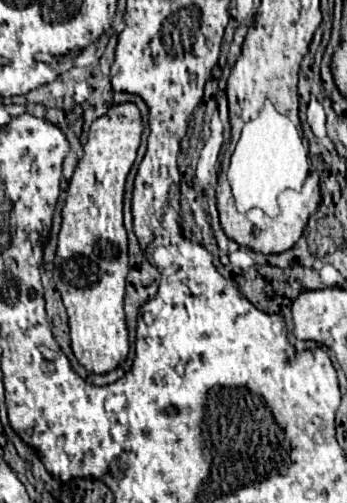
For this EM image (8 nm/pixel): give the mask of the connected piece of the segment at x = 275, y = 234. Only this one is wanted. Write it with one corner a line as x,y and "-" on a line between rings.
315,169
309,171
309,177
305,179
301,191
295,191
289,195
289,201
285,201
281,207
279,207
279,215
277,217
267,217
261,209
251,209
249,213
237,213
235,205
233,205
233,195
231,195
231,187
225,179
225,173
219,175
219,181
217,181
217,209
219,209
219,217
221,217
221,227
225,231
225,235
233,241
237,241
239,245
243,247
251,247
259,253
283,253
285,249
291,249
303,229
305,229
305,221
311,217
313,209
317,209
321,201
321,193
319,193
319,175

